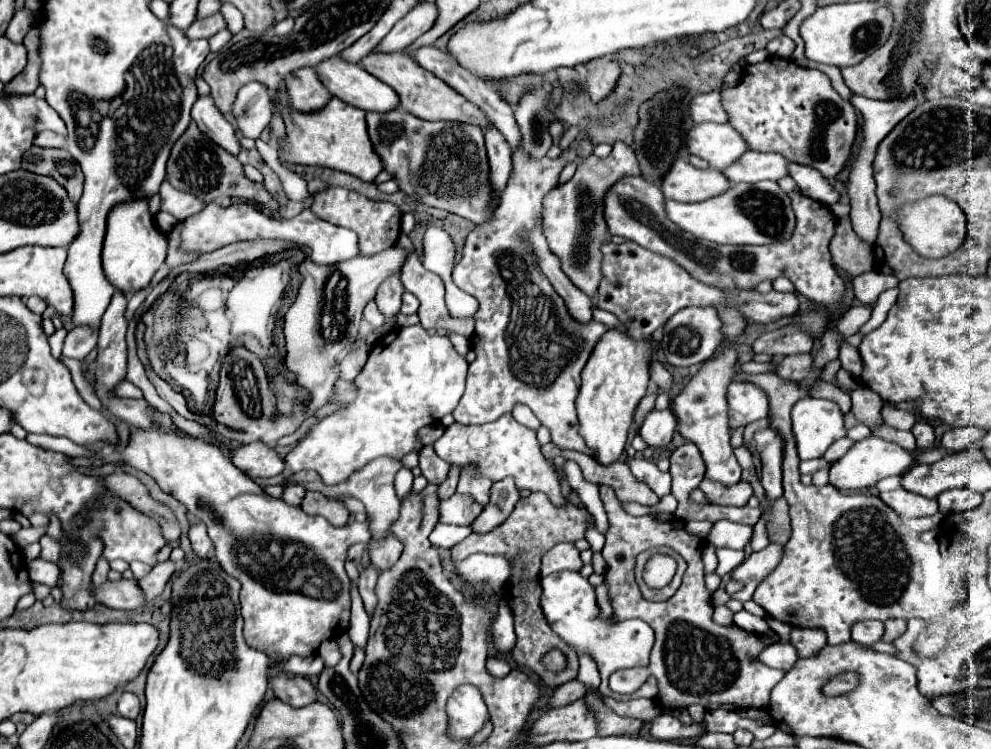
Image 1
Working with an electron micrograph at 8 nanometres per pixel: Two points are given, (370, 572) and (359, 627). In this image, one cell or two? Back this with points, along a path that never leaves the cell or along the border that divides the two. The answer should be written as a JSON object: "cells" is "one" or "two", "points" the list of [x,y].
{"cells":"two","points":[[357,580],[359,593],[363,598],[365,609],[367,610],[367,613],[369,614],[370,618]]}

